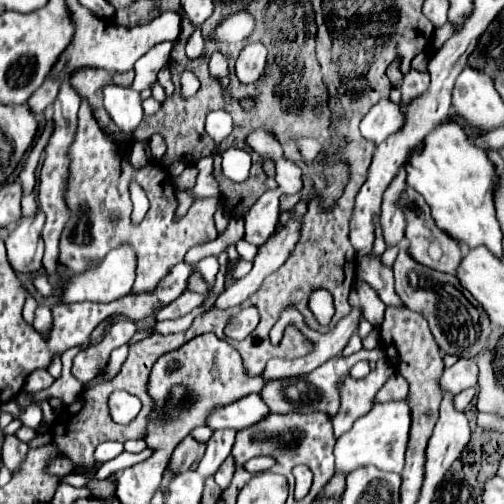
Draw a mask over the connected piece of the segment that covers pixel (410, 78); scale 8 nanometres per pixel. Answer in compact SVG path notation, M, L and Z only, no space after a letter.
M410 70L404 76L404 82L400 86L400 90L402 90L402 102L412 102L412 98L422 96L428 90L428 84L430 84L430 76L426 72Z

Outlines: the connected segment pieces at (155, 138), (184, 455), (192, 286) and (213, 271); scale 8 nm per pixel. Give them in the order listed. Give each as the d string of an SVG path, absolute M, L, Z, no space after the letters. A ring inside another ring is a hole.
M155 133L149 140L150 148L152 150L153 159L159 161L162 158L162 154L166 152L166 142L159 133Z
M186 436L172 452L170 466L182 470L182 466L190 466L198 458L202 458L202 454L206 454L206 442L202 444L202 442L196 442L192 436ZM174 462L178 462L178 466L174 466Z
M194 272L188 284L188 291L195 291L201 294L205 294L208 292L209 284L205 282L198 272Z
M208 256L208 258L200 260L200 262L196 264L196 268L202 272L202 276L204 276L208 282L214 282L214 280L216 280L216 274L218 274L218 270L220 270L220 262L218 262L216 256Z

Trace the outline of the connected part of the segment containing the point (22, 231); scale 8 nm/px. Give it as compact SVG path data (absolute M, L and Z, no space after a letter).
M38 212L32 218L22 218L8 236L6 240L8 262L16 272L34 274L42 270L42 254L44 254L42 226L44 214Z

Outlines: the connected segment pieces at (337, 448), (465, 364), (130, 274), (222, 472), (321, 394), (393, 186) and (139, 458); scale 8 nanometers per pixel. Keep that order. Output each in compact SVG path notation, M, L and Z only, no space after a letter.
M406 400L376 404L368 414L358 418L346 434L342 434L336 440L336 444L334 444L336 470L352 472L360 466L372 464L384 472L400 474L404 468L404 452L406 452L408 432L410 432L410 408L408 408Z
M460 358L454 366L444 368L440 376L440 390L458 394L466 388L476 386L476 378L478 378L478 366L474 358Z
M122 244L122 246L114 248L98 268L90 268L88 272L70 278L70 282L64 288L62 300L64 302L84 302L84 300L88 300L88 302L112 302L112 300L118 300L118 298L130 294L134 278L136 278L134 248L130 244Z
M228 456L228 458L224 460L224 464L222 464L222 466L218 468L218 472L216 472L216 484L218 484L220 488L230 486L230 480L232 480L232 476L234 476L234 470L236 470L234 458Z
M380 345L373 350L362 348L360 351L344 358L332 358L330 362L318 366L314 372L306 374L306 376L294 376L294 378L284 378L284 380L272 380L266 382L262 388L262 400L270 406L272 412L278 414L288 414L288 412L324 412L330 416L336 416L340 410L340 384L346 380L346 376L350 376L350 368L359 361L378 361L386 358L385 349Z
M404 162L382 196L382 230L388 246L404 238L406 218L402 214L402 206L398 206L398 198L402 196L402 190L406 190L406 186L408 184L406 184L406 162Z
M146 448L146 450L138 454L123 451L114 459L103 463L98 469L95 478L99 480L105 479L112 473L121 472L122 470L131 467L136 463L140 463L148 459L152 454L153 450L150 450L150 448Z

